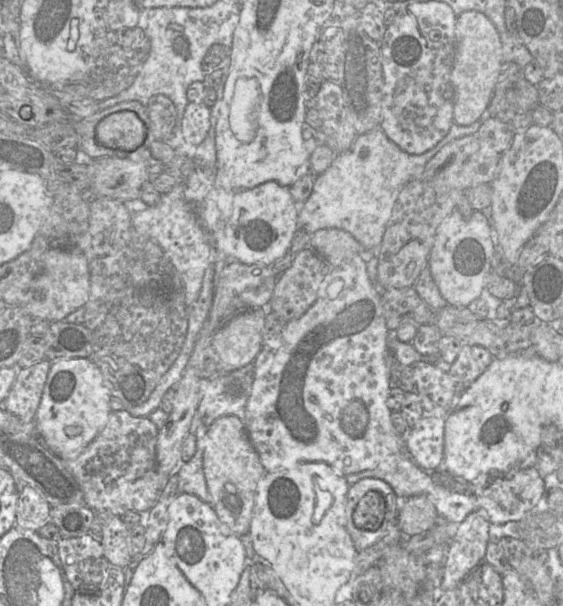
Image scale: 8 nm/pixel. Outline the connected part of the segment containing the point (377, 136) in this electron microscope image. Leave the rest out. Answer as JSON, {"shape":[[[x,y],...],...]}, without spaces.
{"shape":[[[484,112],[480,119],[469,126],[453,123],[447,135],[432,149],[420,155],[411,155],[390,141],[380,128],[357,135],[351,147],[333,159],[328,169],[321,175],[315,176],[312,192],[308,199],[299,207],[298,229],[308,235],[321,229],[336,228],[350,233],[362,246],[364,253],[378,249],[386,225],[402,188],[410,180],[415,179],[423,171],[426,163],[446,144],[461,137],[476,134],[482,122],[488,119],[489,112]]]}

